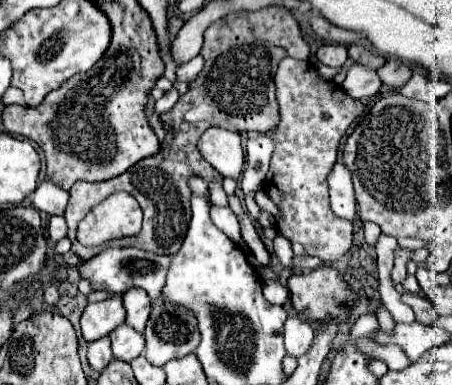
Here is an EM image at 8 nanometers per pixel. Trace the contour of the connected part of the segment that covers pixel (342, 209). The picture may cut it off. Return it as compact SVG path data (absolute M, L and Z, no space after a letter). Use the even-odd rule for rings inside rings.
M335 163L333 173L329 173L329 193L333 213L341 219L353 221L357 217L357 201L349 169L343 163Z

